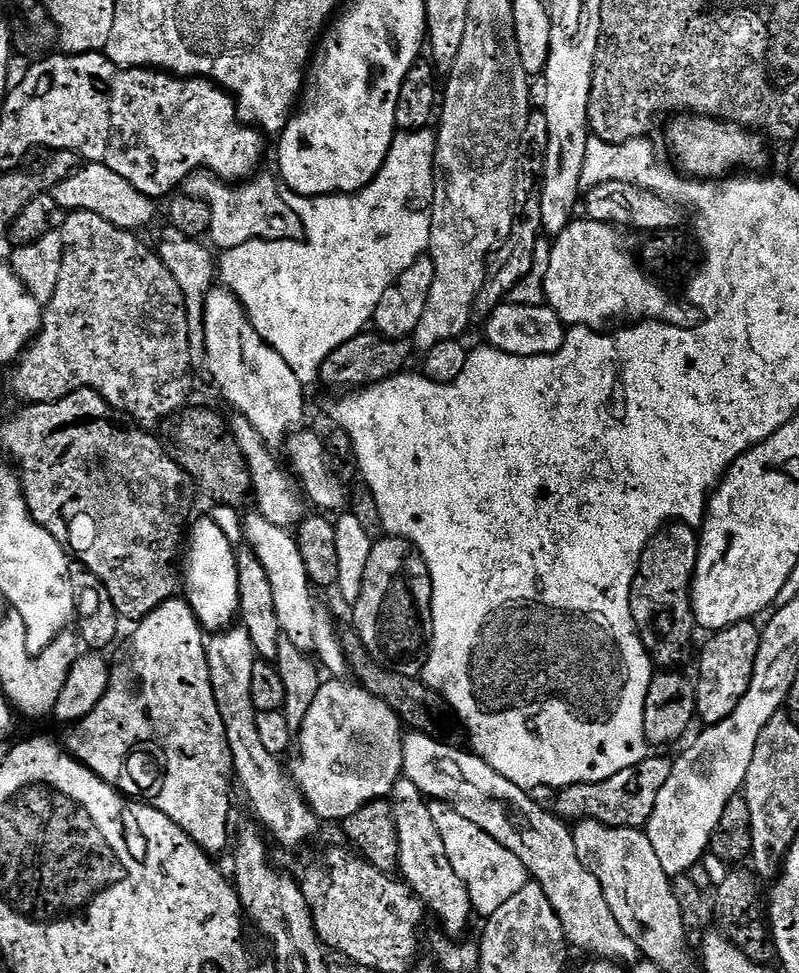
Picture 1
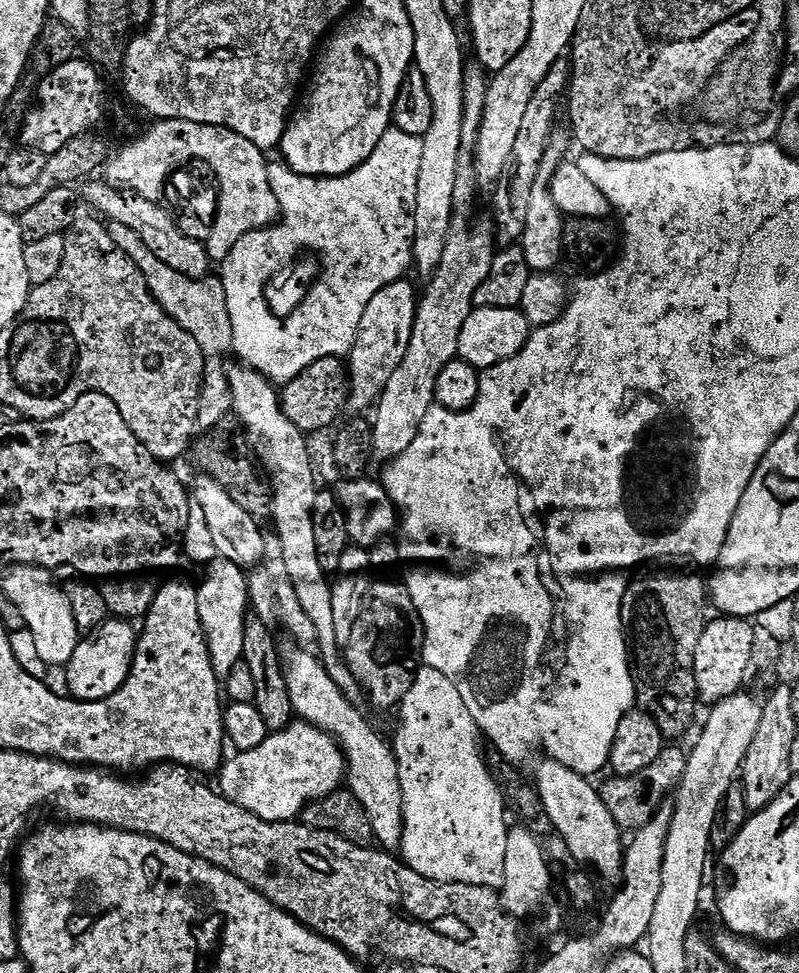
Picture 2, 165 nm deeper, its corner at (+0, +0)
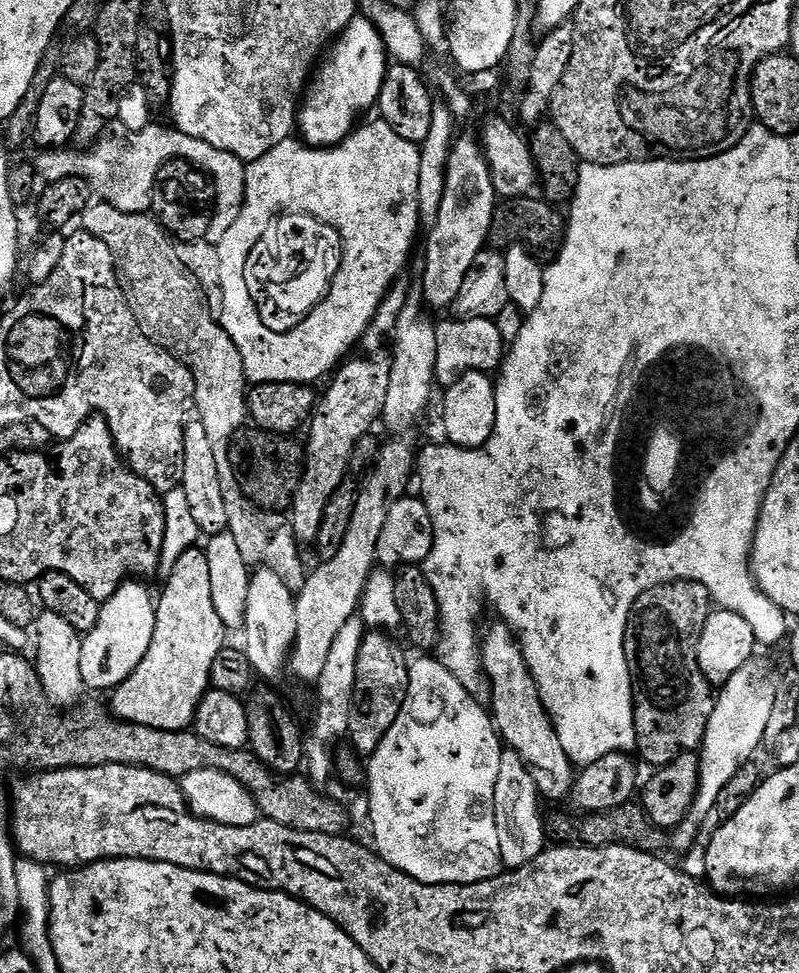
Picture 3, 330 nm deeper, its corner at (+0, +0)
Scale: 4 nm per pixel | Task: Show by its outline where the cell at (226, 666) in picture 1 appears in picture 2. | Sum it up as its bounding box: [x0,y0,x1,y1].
[197,557,249,680]

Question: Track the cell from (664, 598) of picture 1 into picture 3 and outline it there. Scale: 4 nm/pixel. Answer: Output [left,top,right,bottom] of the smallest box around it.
[624,580,717,769]

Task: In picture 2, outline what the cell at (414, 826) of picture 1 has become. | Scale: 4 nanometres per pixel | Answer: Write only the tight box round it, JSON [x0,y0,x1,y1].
[282,646,404,850]

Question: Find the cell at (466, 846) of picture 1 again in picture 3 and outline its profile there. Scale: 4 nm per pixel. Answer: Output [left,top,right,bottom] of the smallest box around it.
[366,654,505,884]

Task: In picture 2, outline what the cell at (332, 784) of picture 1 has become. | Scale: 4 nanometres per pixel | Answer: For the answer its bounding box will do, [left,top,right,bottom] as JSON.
[219,722,346,824]

